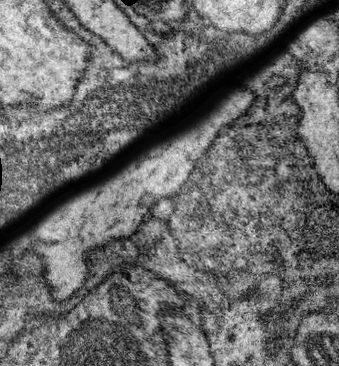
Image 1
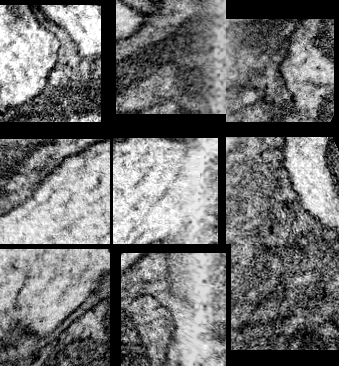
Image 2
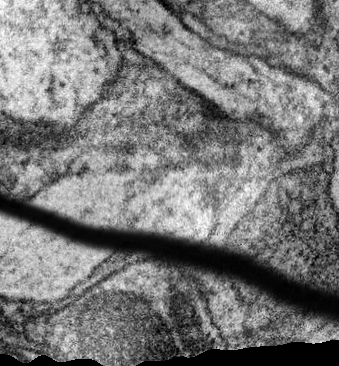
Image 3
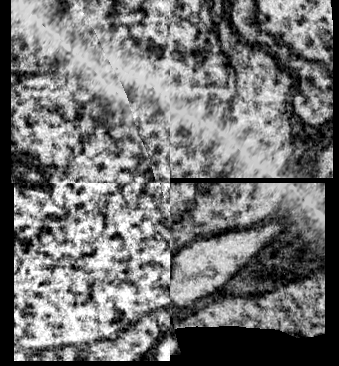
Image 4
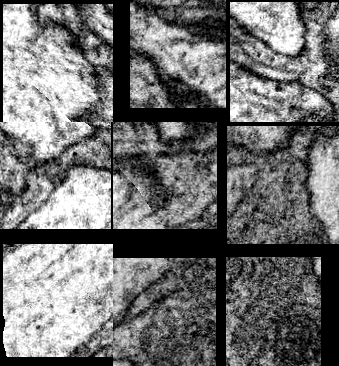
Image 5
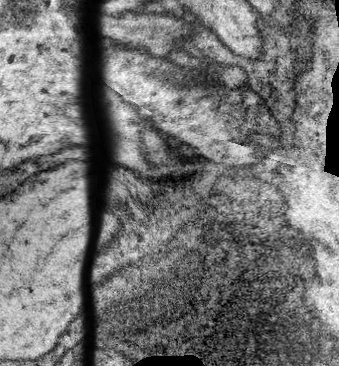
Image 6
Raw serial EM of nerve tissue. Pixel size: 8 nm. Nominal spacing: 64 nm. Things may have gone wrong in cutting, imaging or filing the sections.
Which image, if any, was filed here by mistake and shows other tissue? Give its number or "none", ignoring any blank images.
4

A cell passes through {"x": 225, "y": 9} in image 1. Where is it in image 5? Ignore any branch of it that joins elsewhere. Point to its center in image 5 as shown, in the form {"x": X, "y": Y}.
{"x": 262, "y": 6}

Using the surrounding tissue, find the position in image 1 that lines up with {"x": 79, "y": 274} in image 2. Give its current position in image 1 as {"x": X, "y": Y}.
{"x": 85, "y": 253}

